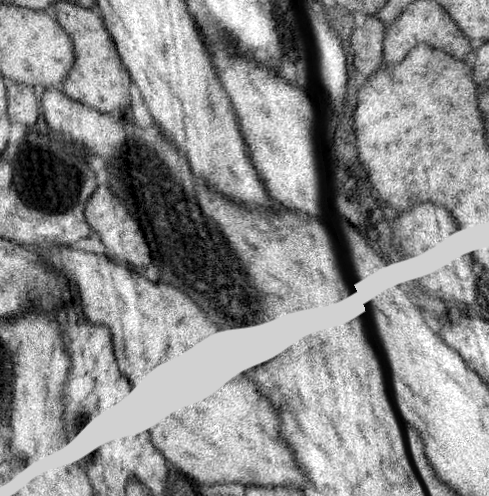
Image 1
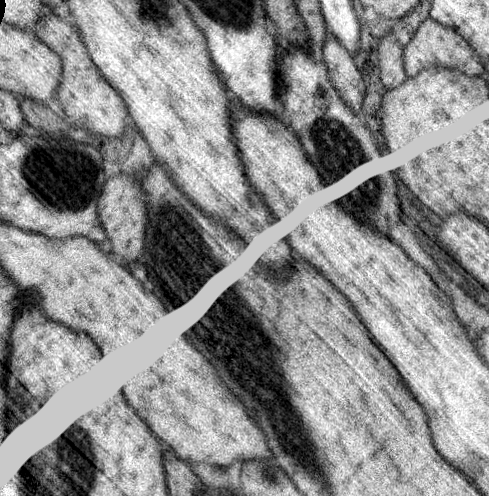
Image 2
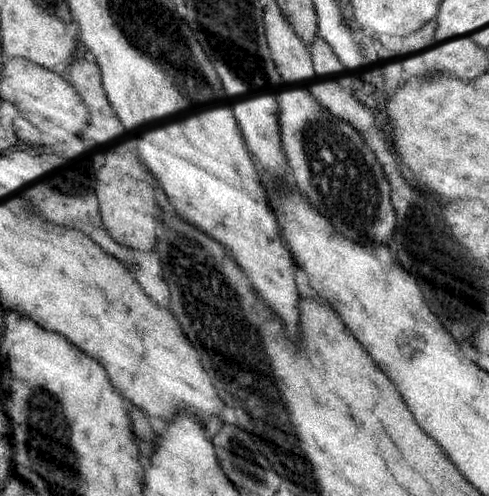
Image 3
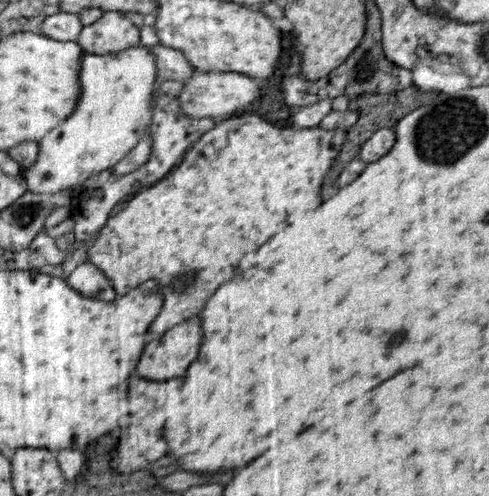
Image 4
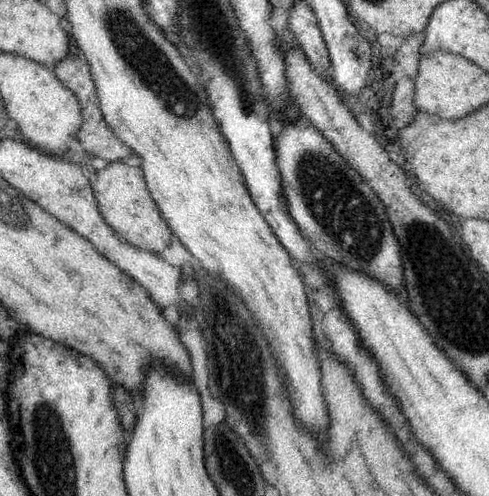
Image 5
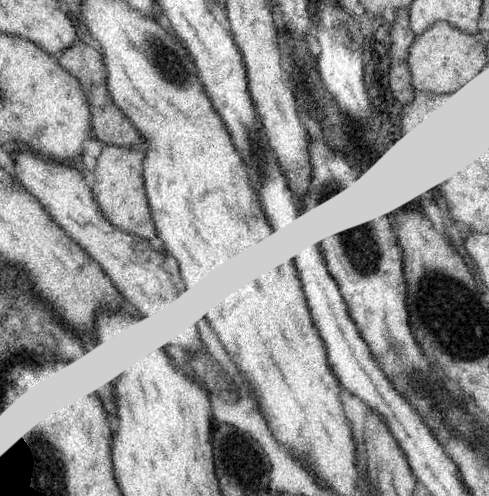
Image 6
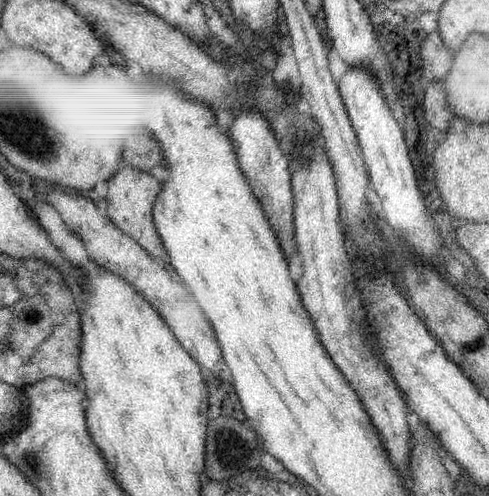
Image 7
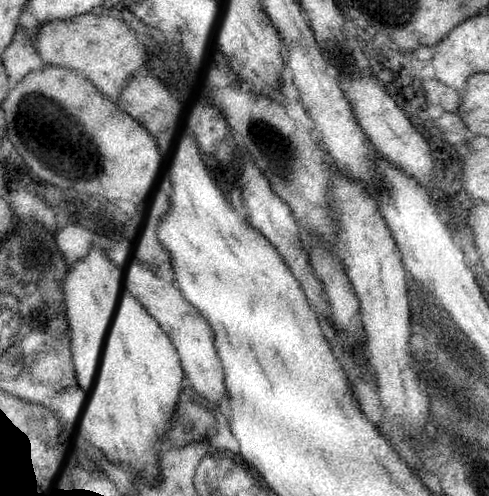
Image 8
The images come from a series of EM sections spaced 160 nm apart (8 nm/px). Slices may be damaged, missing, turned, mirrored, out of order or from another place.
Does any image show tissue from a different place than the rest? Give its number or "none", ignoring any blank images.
4

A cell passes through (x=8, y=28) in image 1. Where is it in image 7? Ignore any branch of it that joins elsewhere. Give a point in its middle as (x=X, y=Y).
(x=43, y=122)

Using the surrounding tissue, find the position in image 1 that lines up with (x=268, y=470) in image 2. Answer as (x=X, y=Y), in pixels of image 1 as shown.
(x=269, y=471)

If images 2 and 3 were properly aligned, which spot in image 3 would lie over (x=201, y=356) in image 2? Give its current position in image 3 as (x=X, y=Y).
(x=198, y=343)

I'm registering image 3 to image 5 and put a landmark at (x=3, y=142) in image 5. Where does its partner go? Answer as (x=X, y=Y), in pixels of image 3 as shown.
(x=16, y=158)

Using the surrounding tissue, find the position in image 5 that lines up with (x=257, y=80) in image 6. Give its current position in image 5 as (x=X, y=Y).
(x=256, y=94)

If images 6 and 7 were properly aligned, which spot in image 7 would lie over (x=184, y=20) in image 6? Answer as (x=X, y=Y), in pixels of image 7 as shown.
(x=218, y=42)

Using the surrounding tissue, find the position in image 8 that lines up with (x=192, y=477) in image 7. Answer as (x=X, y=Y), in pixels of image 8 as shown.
(x=170, y=460)

